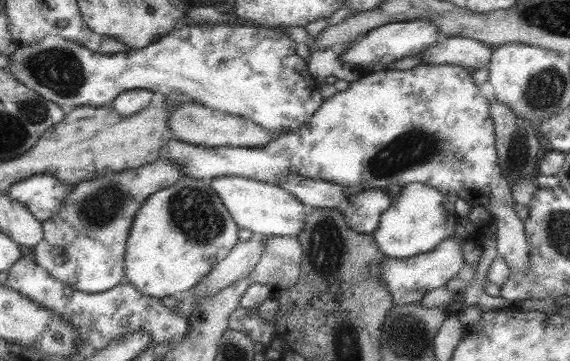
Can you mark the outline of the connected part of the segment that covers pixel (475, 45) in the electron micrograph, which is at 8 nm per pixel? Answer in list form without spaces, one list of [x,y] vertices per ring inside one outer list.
[[[465,36],[447,37],[441,43],[433,43],[421,53],[421,63],[464,67],[470,71],[483,69],[490,62],[493,47]]]

